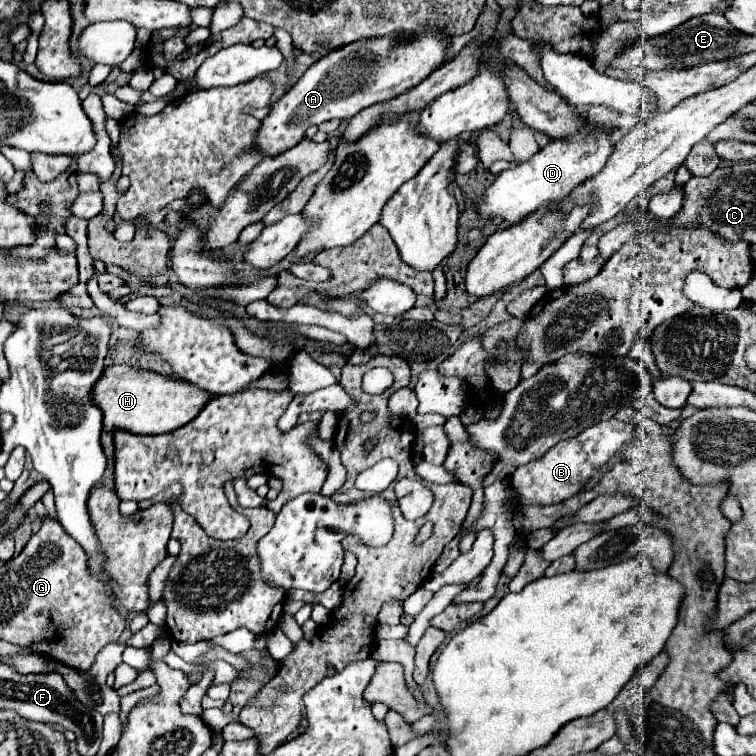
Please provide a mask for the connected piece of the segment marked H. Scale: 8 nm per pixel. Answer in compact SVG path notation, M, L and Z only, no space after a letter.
M115 364L105 370L101 382L93 388L93 398L103 410L105 430L123 428L133 434L163 434L191 422L213 398L213 394L169 374L159 374L151 368Z

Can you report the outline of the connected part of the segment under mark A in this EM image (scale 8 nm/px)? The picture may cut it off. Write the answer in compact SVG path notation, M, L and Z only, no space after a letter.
M421 34L421 38L413 42L399 38L369 38L329 52L307 68L301 80L273 104L271 112L261 120L253 146L261 156L279 156L291 146L297 146L309 126L319 126L333 118L349 120L367 106L387 102L407 92L443 64L445 42L445 34Z

